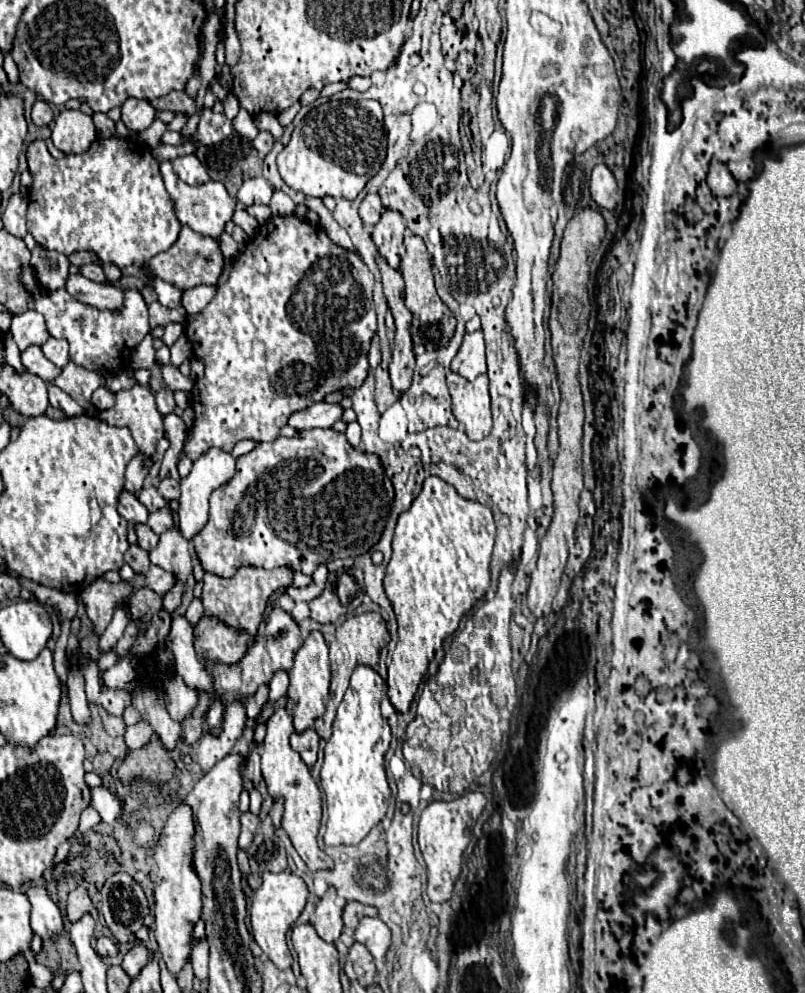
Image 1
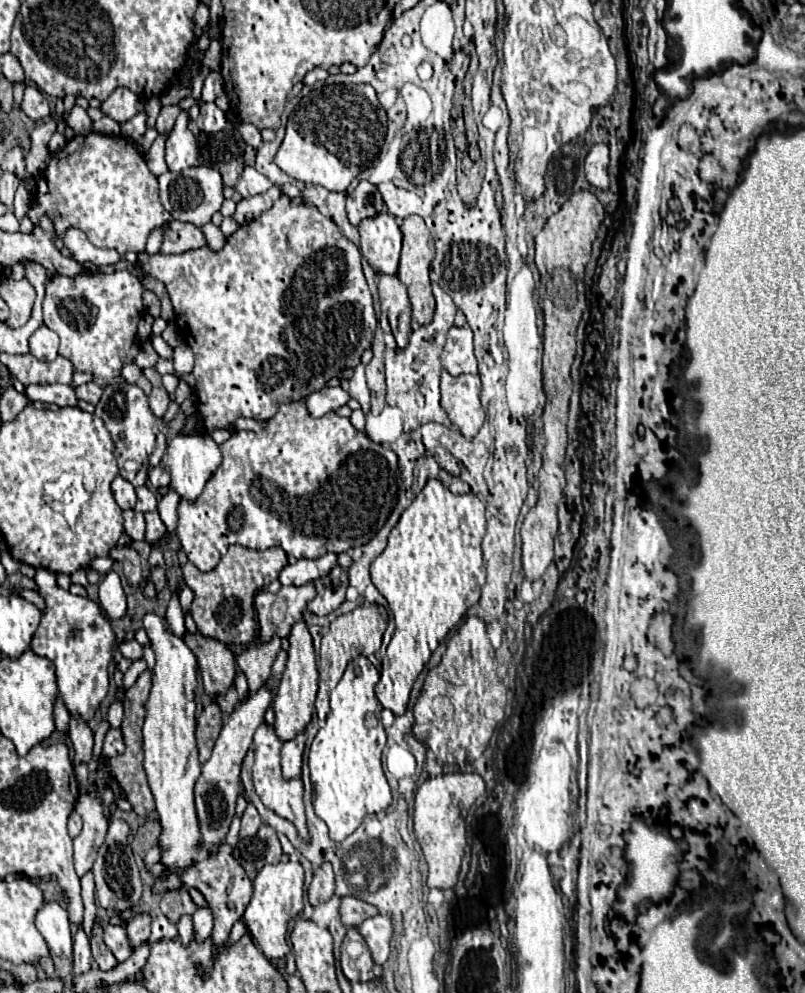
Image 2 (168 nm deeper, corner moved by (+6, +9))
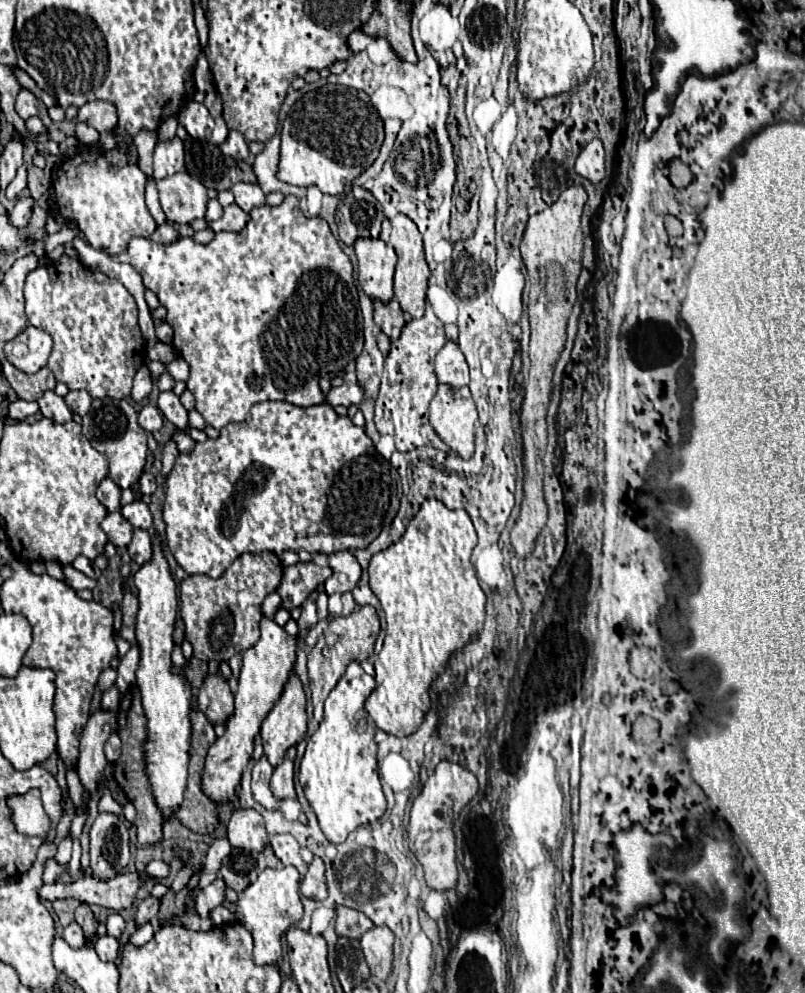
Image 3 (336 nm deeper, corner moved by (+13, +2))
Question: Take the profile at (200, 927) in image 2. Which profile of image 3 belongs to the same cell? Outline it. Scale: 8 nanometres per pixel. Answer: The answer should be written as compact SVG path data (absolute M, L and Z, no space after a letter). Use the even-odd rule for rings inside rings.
M217 877L213 883L199 889L195 901L197 901L197 915L199 917L209 917L209 911L225 901L225 883L223 883L223 879Z

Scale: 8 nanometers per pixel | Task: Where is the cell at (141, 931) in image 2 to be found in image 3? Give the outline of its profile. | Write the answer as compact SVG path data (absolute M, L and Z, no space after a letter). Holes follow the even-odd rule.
M149 895L147 899L143 899L143 901L139 903L139 909L137 909L137 923L143 925L143 923L147 923L149 919L153 919L153 917L159 913L159 907L161 907L161 901L159 901L157 897Z

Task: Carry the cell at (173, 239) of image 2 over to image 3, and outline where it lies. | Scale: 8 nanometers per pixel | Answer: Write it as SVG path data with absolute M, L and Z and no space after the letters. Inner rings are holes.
M163 223L163 225L159 225L159 227L151 233L149 239L155 241L155 243L173 243L175 239L179 239L179 233L177 233L169 223Z

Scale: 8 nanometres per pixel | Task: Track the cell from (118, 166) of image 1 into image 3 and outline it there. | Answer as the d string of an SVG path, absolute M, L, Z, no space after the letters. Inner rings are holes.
M85 149L61 163L57 179L53 181L57 193L55 209L65 221L77 221L81 233L95 249L105 249L115 255L127 247L131 237L149 237L157 227L145 205L145 183L147 177L137 165L117 169L107 165L103 155Z

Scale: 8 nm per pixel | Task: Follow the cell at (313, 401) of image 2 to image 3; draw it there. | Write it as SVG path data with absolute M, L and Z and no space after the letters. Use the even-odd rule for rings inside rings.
M343 383L339 387L333 387L327 395L329 405L359 405L363 401L363 387L359 383Z

